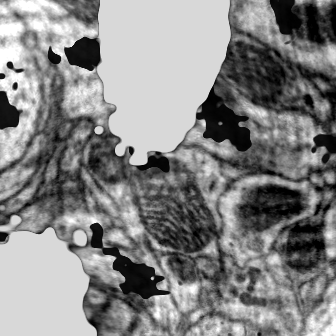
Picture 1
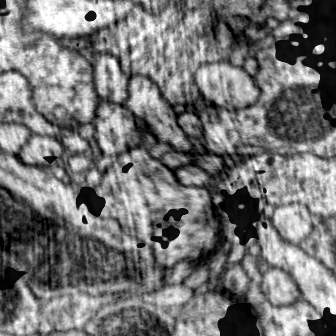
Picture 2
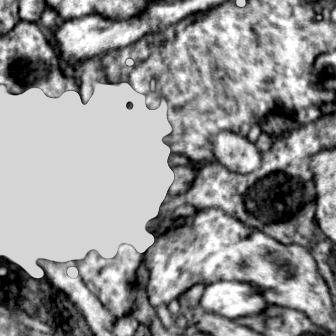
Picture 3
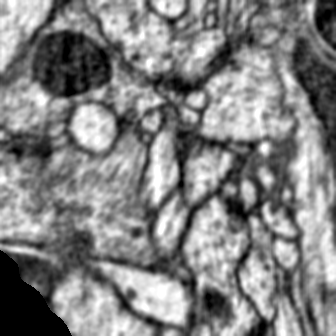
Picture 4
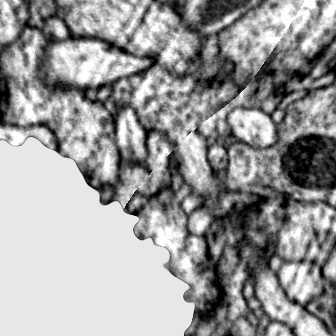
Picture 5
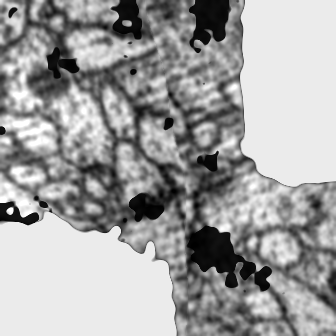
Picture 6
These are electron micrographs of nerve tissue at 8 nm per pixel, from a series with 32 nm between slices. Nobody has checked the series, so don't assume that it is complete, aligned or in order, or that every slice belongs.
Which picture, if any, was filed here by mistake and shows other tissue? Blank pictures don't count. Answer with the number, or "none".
1

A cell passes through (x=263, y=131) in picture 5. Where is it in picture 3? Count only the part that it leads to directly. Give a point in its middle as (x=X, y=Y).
(x=240, y=155)

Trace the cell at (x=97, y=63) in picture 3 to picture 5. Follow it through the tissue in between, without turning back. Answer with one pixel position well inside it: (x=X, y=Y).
(x=131, y=138)

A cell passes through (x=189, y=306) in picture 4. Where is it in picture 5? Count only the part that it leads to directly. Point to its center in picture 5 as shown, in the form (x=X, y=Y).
(x=90, y=64)

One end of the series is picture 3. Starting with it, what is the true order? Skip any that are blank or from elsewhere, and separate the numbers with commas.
3, 6, 4, 2, 5

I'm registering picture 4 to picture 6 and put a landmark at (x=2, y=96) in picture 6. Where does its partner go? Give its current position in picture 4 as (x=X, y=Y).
(x=254, y=332)

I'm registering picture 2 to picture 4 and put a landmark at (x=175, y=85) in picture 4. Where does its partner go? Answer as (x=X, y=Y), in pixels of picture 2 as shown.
(x=222, y=170)

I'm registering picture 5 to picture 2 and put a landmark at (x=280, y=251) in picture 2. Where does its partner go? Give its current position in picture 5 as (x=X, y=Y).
(x=283, y=309)

